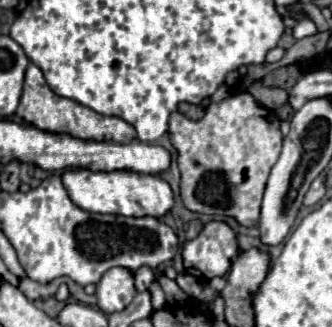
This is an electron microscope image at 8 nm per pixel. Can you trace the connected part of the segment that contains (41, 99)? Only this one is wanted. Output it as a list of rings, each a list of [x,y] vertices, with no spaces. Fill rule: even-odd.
[[[34,64],[28,66],[26,70],[26,80],[24,80],[24,92],[20,98],[20,106],[16,110],[16,116],[20,116],[24,122],[30,122],[42,130],[50,130],[50,132],[62,132],[62,134],[70,134],[82,140],[108,140],[108,142],[132,142],[136,138],[136,130],[124,122],[122,118],[114,118],[114,116],[102,116],[86,106],[80,106],[74,100],[68,98],[60,98],[56,96],[44,76],[42,70]]]

